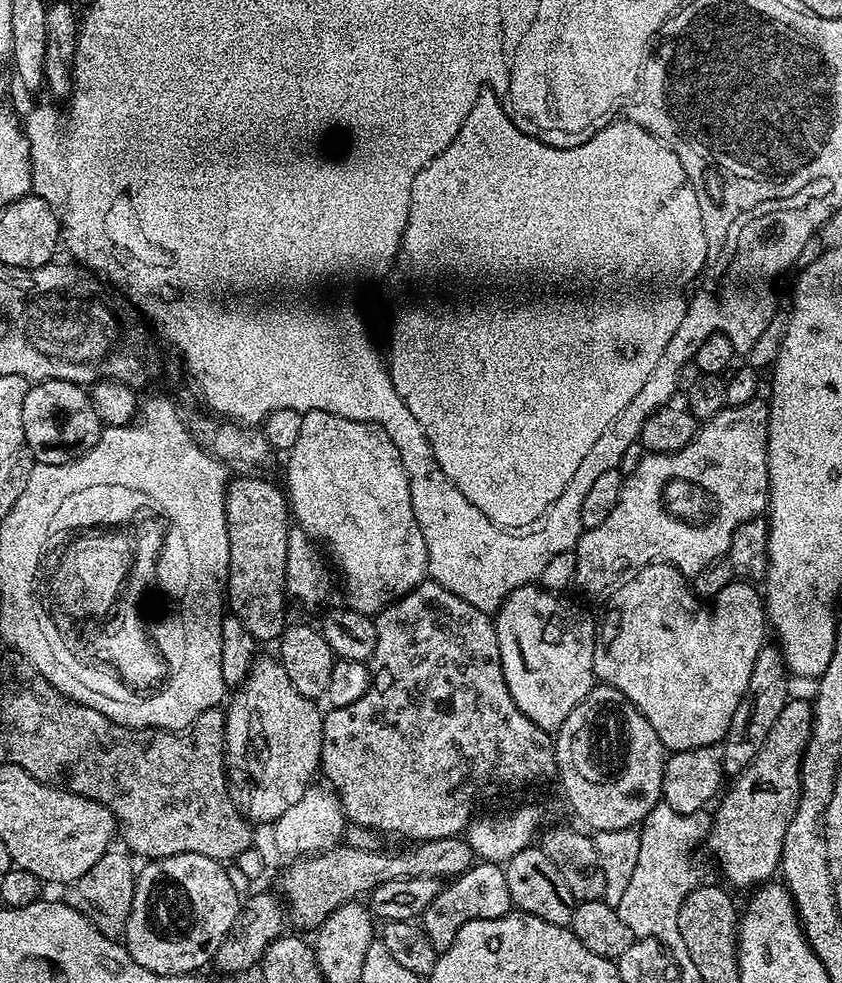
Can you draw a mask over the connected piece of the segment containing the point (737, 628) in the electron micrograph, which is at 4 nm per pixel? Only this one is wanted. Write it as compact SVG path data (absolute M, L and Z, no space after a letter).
M648 564L646 567L639 569L635 574L629 575L626 582L621 583L619 587L611 593L612 596L612 613L608 616L608 624L612 627L612 637L609 638L608 644L601 643L596 649L596 674L601 681L607 682L613 688L617 688L621 694L631 702L654 726L658 738L664 743L665 749L669 753L685 752L695 748L710 748L719 745L724 736L728 733L730 722L738 710L738 706L748 695L750 686L750 674L754 670L754 662L758 658L760 649L765 647L764 628L766 632L766 604L756 593L756 588L752 582L737 582L728 584L718 593L711 601L712 608L703 608L701 601L694 595L691 587L686 583L685 577L681 576L677 568L671 564Z

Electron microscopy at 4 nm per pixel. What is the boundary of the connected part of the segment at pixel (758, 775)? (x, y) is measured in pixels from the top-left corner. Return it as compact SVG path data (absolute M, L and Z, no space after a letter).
M789 699L782 714L778 714L778 722L770 726L766 742L750 766L731 781L728 793L727 788L723 793L724 801L723 796L719 801L720 809L714 812L706 844L712 847L725 878L740 888L751 889L765 883L771 877L768 875L772 868L774 872L785 855L784 839L792 828L792 819L800 804L804 751L812 737L813 723L813 705L804 700Z

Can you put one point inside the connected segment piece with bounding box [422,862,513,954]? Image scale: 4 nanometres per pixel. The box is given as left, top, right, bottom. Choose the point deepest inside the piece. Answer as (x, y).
(479, 893)

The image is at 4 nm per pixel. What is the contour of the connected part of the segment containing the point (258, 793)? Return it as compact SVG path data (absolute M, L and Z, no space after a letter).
M276 658L253 659L247 676L231 696L224 712L224 770L228 773L228 797L253 825L268 826L286 814L294 802L301 800L313 783L312 775L315 772L317 775L320 768L324 716L316 709L316 700L306 698L294 690L294 682L290 682L286 670Z

